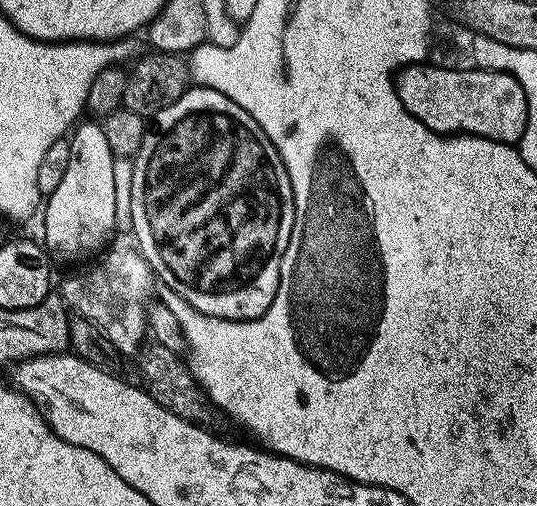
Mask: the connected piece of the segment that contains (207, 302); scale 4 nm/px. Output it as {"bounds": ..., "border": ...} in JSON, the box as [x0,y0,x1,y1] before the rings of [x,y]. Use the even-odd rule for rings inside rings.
{"bounds":[130,101,296,321],"border":[[[229,101],[228,107],[230,107],[230,111],[226,111],[226,109],[196,109],[196,111],[192,111],[192,165],[133,164],[133,187],[130,191],[131,210],[133,212],[133,231],[131,236],[136,239],[136,242],[134,242],[135,248],[138,250],[140,256],[144,258],[145,263],[148,264],[148,268],[151,269],[153,274],[158,278],[159,284],[161,281],[161,286],[163,286],[164,289],[174,291],[183,301],[190,303],[190,307],[194,307],[198,311],[202,311],[211,317],[221,317],[227,321],[252,321],[255,317],[261,317],[268,310],[270,303],[274,299],[274,295],[278,291],[282,255],[286,255],[286,247],[290,243],[290,235],[296,226],[296,208],[294,207],[294,191],[290,187],[290,175],[286,171],[286,167],[284,165],[268,165],[268,163],[266,163],[266,147],[270,147],[270,143],[266,143],[268,137],[266,131],[262,131],[262,127],[258,127],[258,131],[261,131],[261,133],[260,137],[256,137],[256,135],[238,119],[238,103]]]}

